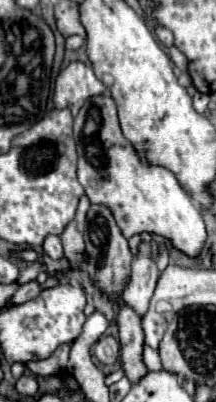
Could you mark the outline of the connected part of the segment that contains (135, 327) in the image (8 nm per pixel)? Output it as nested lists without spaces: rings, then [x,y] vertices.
[[[121,300],[121,306],[115,306],[117,312],[117,324],[119,324],[119,340],[121,340],[121,362],[125,376],[129,378],[131,384],[137,384],[145,374],[147,366],[143,362],[143,328],[141,328],[141,318],[125,306]]]

